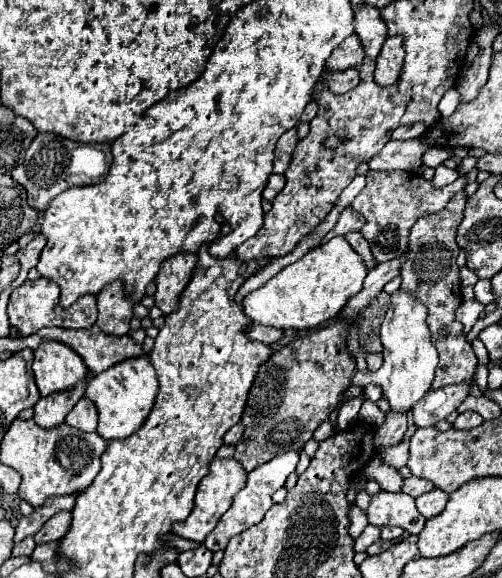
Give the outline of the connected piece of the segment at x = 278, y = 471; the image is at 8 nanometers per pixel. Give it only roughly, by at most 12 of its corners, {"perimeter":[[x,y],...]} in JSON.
{"perimeter":[[301,450],[247,474],[233,506],[207,534],[211,552],[263,520]]}

